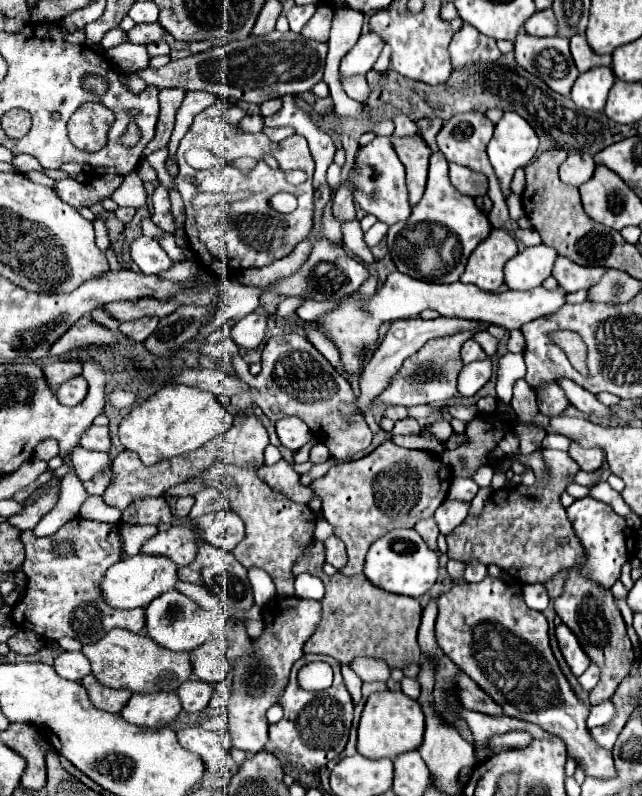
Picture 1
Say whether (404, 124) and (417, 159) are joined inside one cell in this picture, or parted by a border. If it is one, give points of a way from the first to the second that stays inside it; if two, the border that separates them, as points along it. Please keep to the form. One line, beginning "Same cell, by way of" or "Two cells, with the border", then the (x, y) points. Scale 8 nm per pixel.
Two cells, with the border (394, 135), (396, 135), (397, 137), (404, 137), (407, 135), (414, 135), (417, 133)

